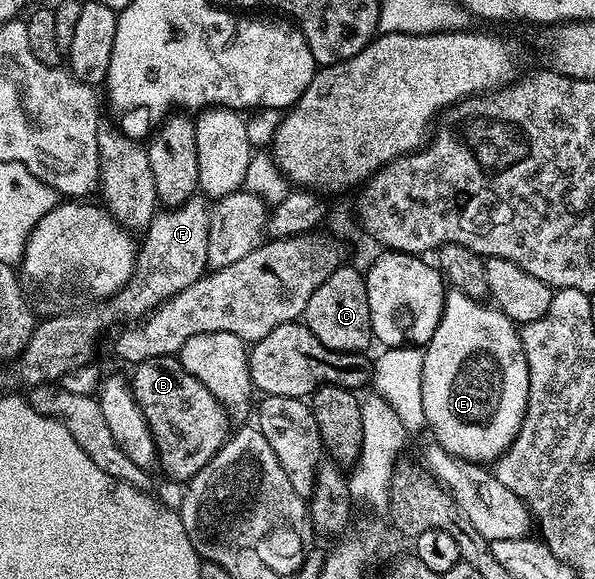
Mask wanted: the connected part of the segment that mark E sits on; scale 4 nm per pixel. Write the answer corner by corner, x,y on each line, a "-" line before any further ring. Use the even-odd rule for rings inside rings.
451,289
446,292
443,300
443,312
441,313
441,321
437,325
437,329
433,333
433,337
425,345
423,352
423,376
421,377
421,401
425,409
425,417
427,418
426,426
431,427
431,431
435,434
434,442
443,446
450,454
456,455
457,458
466,459
471,463
482,465
490,464
499,458
504,451
510,447
512,441
517,437
517,433
521,429
521,421
527,412
527,398
529,397
529,369
525,361
525,353
523,346
519,340
519,333
516,324
511,322
508,315
503,314
498,307
488,305
486,302
480,301
478,298
469,296
464,292

